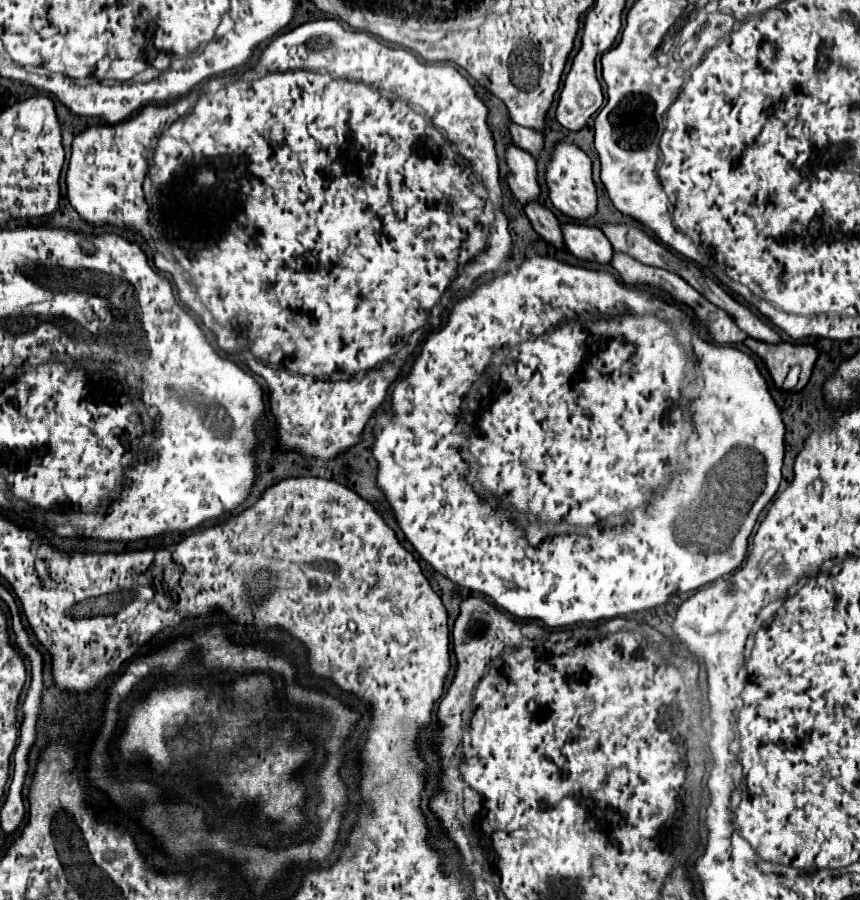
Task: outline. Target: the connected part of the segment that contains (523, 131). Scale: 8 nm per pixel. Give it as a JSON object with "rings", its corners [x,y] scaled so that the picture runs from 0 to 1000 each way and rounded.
{"rings":[[[593,137],[593,150],[595,150],[595,157],[598,161],[607,163],[609,168],[619,170],[621,174],[626,174],[628,166],[630,166],[630,159],[633,159],[633,152],[628,146],[623,143],[612,143],[612,141],[605,141],[600,137]]]}

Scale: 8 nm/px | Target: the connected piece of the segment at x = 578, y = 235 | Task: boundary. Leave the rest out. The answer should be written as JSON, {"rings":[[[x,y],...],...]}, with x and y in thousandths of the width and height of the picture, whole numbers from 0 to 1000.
{"rings":[[[656,248],[653,250],[656,272],[672,288],[707,292],[712,286],[712,272],[702,263],[702,259],[693,252],[679,248]]]}

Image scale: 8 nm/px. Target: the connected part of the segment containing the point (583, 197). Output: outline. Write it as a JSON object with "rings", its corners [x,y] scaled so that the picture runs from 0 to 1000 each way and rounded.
{"rings":[[[649,157],[644,161],[640,181],[633,192],[633,201],[640,214],[640,223],[656,239],[667,243],[684,243],[693,237],[693,208],[688,201],[688,179],[672,161],[663,157]]]}

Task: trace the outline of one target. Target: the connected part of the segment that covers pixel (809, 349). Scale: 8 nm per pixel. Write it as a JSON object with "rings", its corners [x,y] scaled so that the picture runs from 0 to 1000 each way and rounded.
{"rings":[[[870,374],[865,379],[879,394],[884,394],[902,426],[902,430],[909,430],[916,412],[923,408],[923,406],[930,406],[933,408],[933,414],[930,414],[930,423],[926,428],[923,434],[930,434],[940,421],[942,421],[942,414],[944,414],[944,408],[951,399],[951,390],[944,381],[914,381],[914,379],[907,379],[907,381],[888,381],[888,379],[881,379],[881,377],[874,377]]]}

